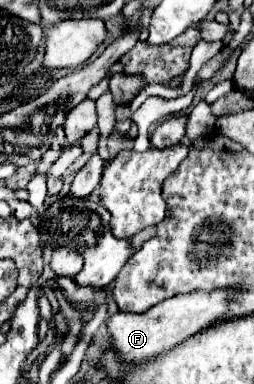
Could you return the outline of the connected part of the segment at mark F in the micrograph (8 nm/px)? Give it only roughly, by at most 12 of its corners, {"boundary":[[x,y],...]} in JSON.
{"boundary":[[189,292],[109,318],[109,344],[149,360],[223,320],[229,292]]}

